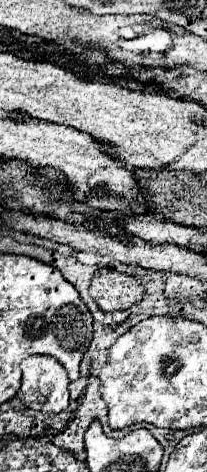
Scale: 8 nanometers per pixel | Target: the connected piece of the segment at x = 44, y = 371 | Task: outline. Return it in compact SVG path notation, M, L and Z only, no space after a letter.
M31 355L21 363L23 379L17 397L29 409L59 413L69 405L67 371L55 357Z

